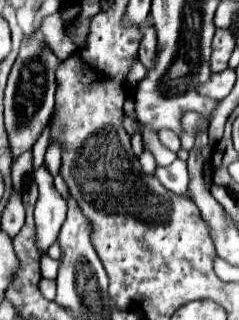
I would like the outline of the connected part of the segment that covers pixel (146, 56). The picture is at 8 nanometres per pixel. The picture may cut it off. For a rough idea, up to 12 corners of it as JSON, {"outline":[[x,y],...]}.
{"outline":[[144,27],[138,57],[146,69],[156,65],[156,31]]}

